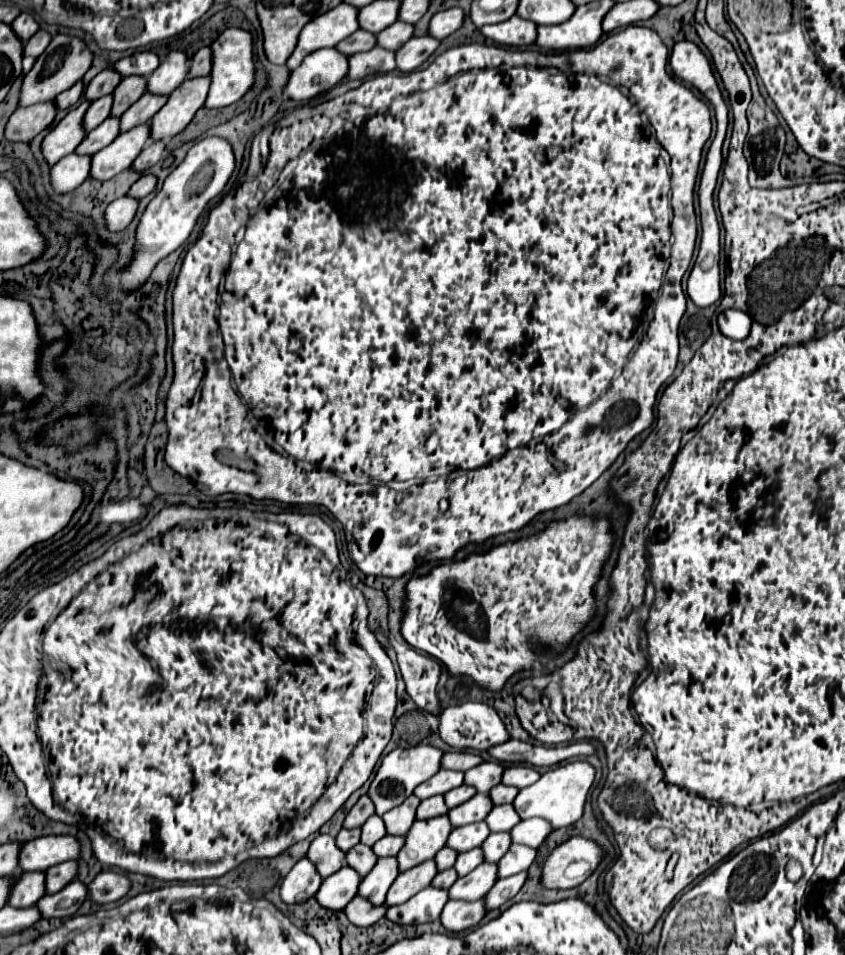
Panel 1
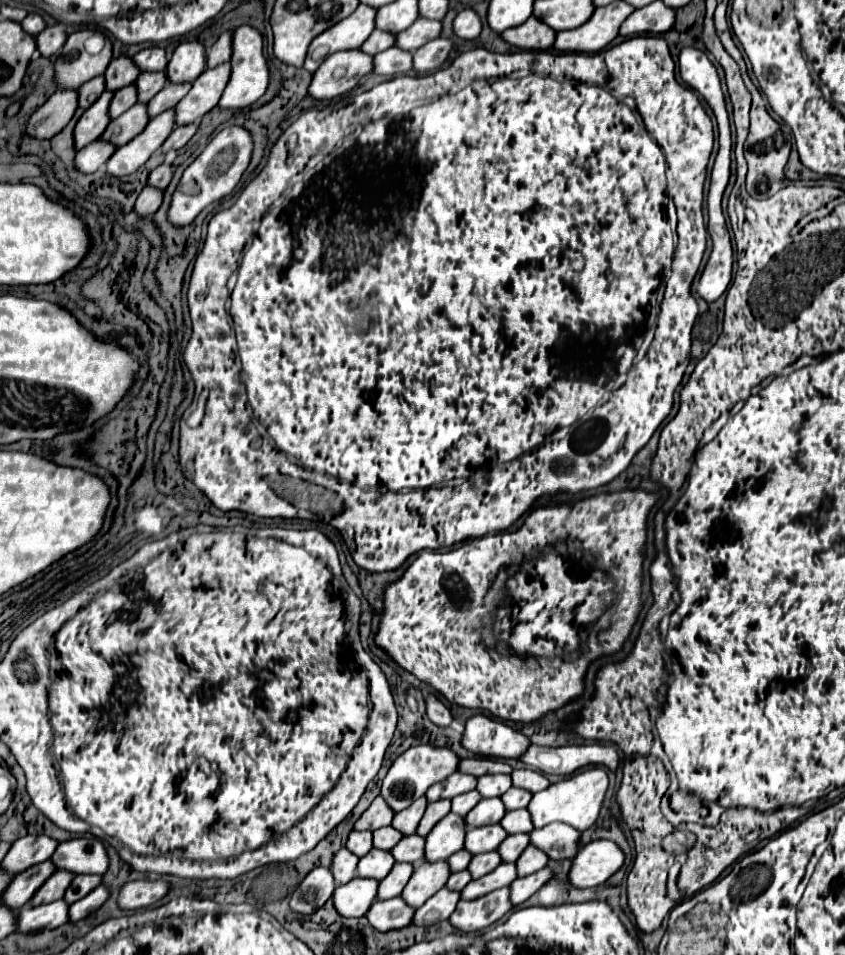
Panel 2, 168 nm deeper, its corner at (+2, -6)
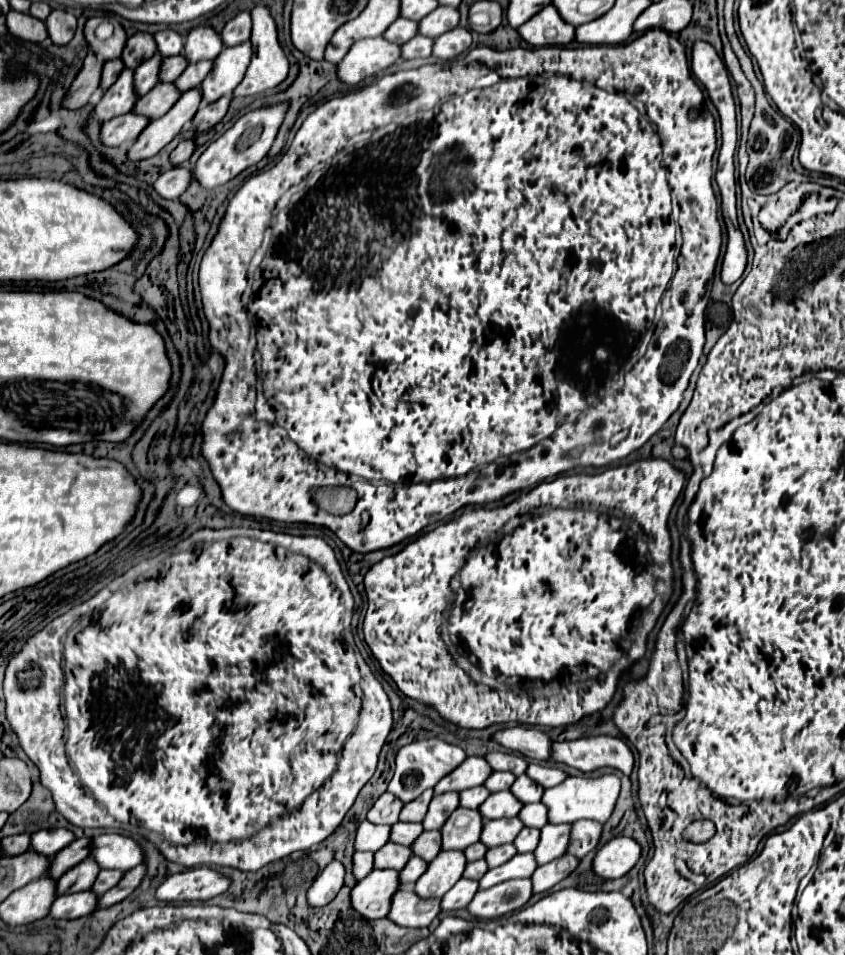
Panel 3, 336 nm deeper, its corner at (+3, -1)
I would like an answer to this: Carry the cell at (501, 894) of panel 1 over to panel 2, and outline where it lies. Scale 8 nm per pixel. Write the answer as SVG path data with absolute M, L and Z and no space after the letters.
M544 867L528 877L520 877L516 879L512 885L510 885L510 891L512 891L512 903L514 905L520 905L524 903L526 899L530 899L540 887L544 887L550 879L554 877L554 871L550 867Z

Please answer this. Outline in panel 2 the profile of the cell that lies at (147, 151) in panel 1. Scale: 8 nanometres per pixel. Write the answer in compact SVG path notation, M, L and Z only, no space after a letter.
M192 123L192 125L184 125L184 127L176 127L174 131L172 131L172 135L170 135L170 139L166 139L166 143L162 145L162 149L160 151L164 151L164 153L168 153L170 149L180 149L180 147L184 147L194 135L196 135L196 131L198 131L198 123Z

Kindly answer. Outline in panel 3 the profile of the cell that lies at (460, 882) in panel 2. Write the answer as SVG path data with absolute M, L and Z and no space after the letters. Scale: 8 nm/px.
M477 860L477 862L467 862L463 876L469 878L469 880L479 880L485 872L487 872L487 862L485 860Z

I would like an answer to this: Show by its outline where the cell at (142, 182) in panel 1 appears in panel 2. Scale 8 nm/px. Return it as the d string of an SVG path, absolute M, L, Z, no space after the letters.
M162 163L160 167L156 167L156 169L150 173L148 185L156 185L156 187L166 189L170 181L172 181L172 163Z

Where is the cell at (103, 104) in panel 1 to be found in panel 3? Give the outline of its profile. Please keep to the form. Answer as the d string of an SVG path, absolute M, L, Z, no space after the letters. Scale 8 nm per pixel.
M155 54L153 58L145 60L139 68L135 68L135 76L133 76L133 86L137 90L137 96L147 94L155 84L157 84L157 72L159 72L159 64L161 64L161 56Z

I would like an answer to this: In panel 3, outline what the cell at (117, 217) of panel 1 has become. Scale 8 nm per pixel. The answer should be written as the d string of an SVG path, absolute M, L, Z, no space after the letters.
M171 168L167 172L163 172L155 182L153 182L153 188L155 192L161 196L161 198L167 198L167 200L177 200L179 194L185 192L187 184L189 184L189 178L191 174L183 168Z

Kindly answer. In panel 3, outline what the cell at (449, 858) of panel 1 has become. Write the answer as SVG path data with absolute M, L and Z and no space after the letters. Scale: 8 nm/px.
M475 842L473 846L467 846L467 848L463 850L463 854L465 854L467 862L473 862L473 860L483 858L483 856L485 856L485 852L487 852L487 848L485 848L481 842Z

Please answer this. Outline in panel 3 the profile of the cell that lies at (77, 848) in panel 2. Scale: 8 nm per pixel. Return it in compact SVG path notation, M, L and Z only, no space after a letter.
M99 834L91 838L91 854L101 868L131 870L143 862L141 848L127 836Z

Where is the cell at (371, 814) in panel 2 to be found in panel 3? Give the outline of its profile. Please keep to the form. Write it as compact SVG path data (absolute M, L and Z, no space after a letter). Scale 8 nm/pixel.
M385 792L379 796L379 800L373 804L373 808L367 814L367 820L371 824L395 824L399 820L399 812L403 808L403 802L399 798L395 798L393 794Z

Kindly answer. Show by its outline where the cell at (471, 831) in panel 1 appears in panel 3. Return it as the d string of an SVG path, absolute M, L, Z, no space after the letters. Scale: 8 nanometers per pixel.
M501 818L501 820L485 820L481 830L481 842L487 848L509 844L515 840L517 832L521 832L523 824L519 818Z

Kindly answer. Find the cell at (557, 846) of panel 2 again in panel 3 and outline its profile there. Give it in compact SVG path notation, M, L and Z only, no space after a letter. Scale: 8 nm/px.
M577 820L571 824L571 840L567 846L567 854L573 854L575 858L583 858L587 852L595 850L599 836L601 836L601 824L593 820Z

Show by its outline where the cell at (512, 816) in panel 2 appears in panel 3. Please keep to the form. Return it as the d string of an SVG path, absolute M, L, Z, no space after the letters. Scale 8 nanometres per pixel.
M541 802L525 804L517 816L529 828L541 828L541 826L547 824L547 810L545 810L545 806Z

